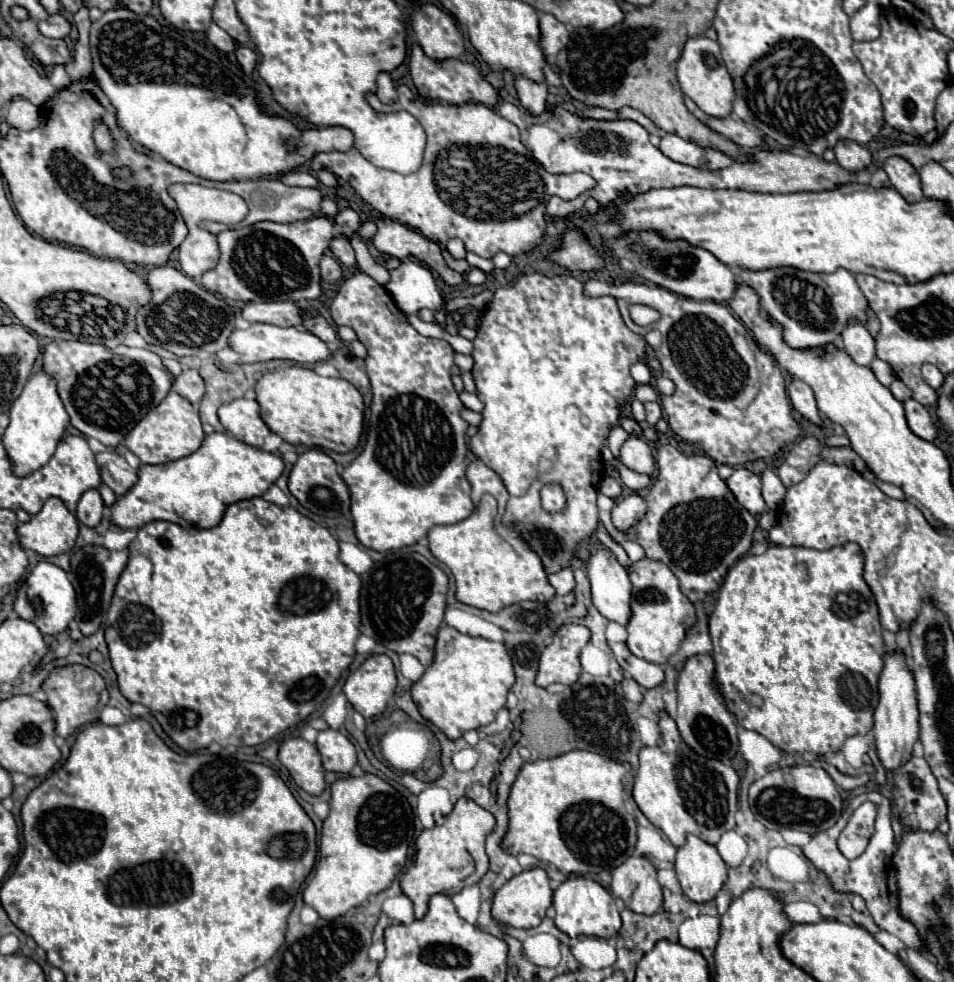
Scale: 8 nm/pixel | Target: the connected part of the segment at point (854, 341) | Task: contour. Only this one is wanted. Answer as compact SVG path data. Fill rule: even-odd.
M859 319L847 321L847 327L841 333L841 345L859 365L869 365L875 357L875 341Z

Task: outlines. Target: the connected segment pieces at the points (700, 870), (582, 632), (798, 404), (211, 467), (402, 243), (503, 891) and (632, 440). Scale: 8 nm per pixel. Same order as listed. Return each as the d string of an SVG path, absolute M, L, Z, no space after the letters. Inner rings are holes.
M687 835L685 845L677 849L675 871L683 893L695 903L715 899L727 881L727 865L717 847L695 835Z
M563 625L555 631L553 643L539 657L535 683L547 687L551 683L571 685L581 675L579 653L587 645L591 631L585 625Z
M793 379L791 385L787 387L787 391L789 391L789 399L791 399L793 407L795 407L805 419L809 419L811 423L815 423L815 425L821 427L821 425L823 425L823 419L821 419L821 415L819 415L817 401L815 401L815 395L813 395L811 387L809 387L807 383L799 381L799 379Z
M227 433L205 435L201 447L177 461L163 465L141 465L139 481L111 507L111 523L121 529L139 529L149 521L163 519L181 527L215 527L227 505L263 495L283 473L283 459L251 447Z
M381 217L375 223L379 229L373 237L373 243L381 253L397 257L397 259L405 259L407 255L413 255L413 257L425 261L431 269L435 269L445 279L445 283L457 285L463 281L461 273L455 273L453 269L447 267L445 259L441 257L441 247L435 241L427 239L419 231L415 231L395 219Z
M533 867L527 869L515 877L511 877L497 893L493 899L493 907L491 907L491 915L497 923L509 925L509 927L517 927L517 929L531 929L537 927L543 917L545 911L551 907L551 887L549 887L549 877L541 867Z
M629 437L623 447L621 447L621 457L619 457L629 469L637 471L637 473L647 473L651 475L655 469L653 463L653 453L651 447L647 445L647 441L643 441L641 437Z

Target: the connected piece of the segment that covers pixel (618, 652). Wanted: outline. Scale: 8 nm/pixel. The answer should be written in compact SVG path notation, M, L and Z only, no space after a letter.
M609 643L609 645L613 647L611 651L615 653L615 657L617 657L619 665L623 667L623 671L629 677L633 677L639 685L649 689L649 687L657 687L659 683L663 683L663 669L661 669L661 665L645 661L641 657L635 657L627 649L625 643Z

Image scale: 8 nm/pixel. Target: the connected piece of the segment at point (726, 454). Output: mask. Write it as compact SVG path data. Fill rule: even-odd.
M589 279L583 285L583 295L601 297L601 289L605 295L617 297L619 313L633 333L645 337L651 329L661 331L661 347L653 349L647 345L645 353L649 359L659 359L661 375L675 383L675 393L661 395L661 405L671 429L679 437L699 443L709 457L721 459L717 463L741 467L755 459L775 457L803 433L803 427L791 415L781 369L775 359L755 343L751 331L731 314L727 306L681 297L657 285L609 285L597 279ZM631 303L647 303L659 309L661 319L651 327L633 327L627 313ZM747 341L753 345L753 351Z

